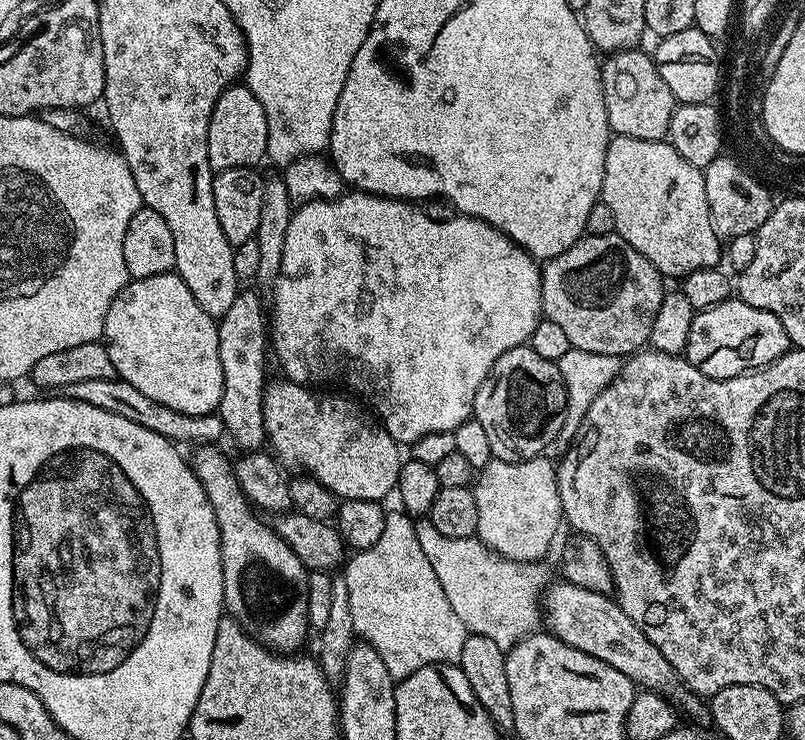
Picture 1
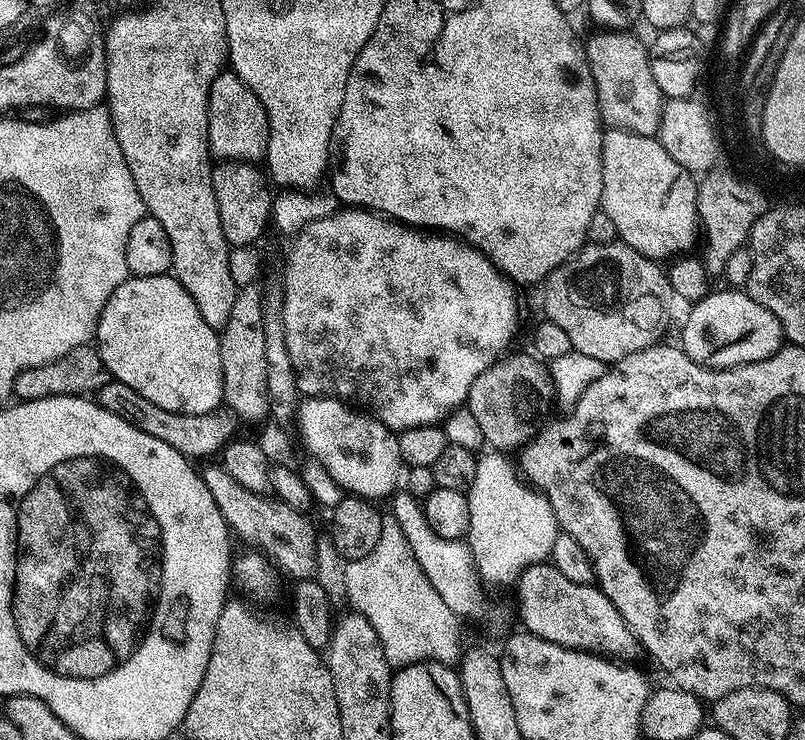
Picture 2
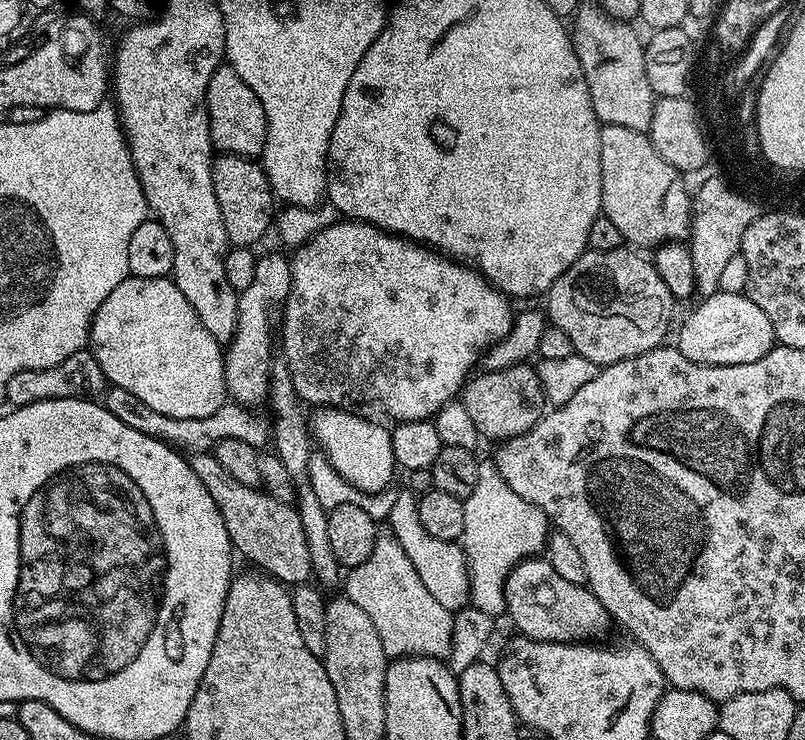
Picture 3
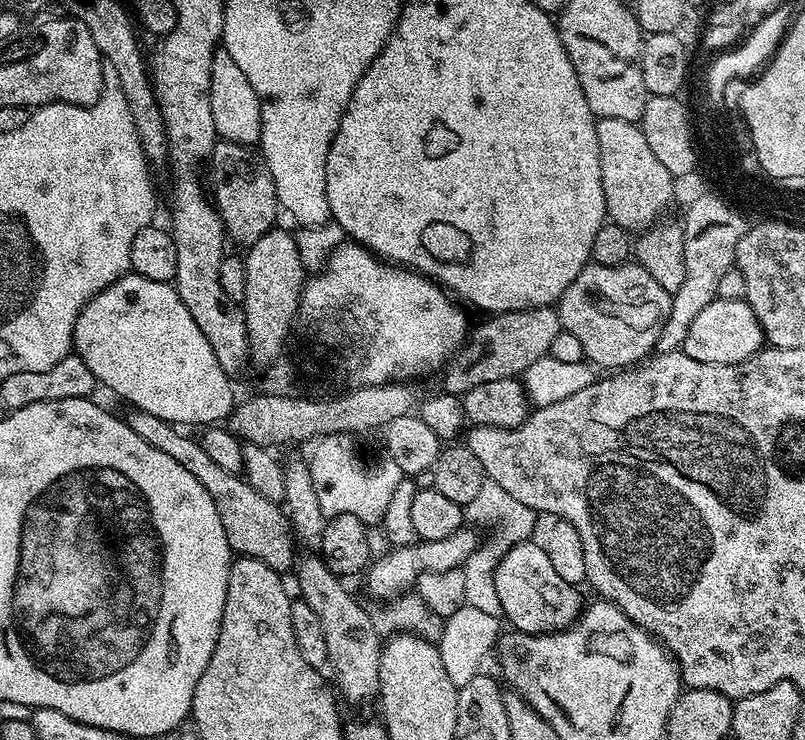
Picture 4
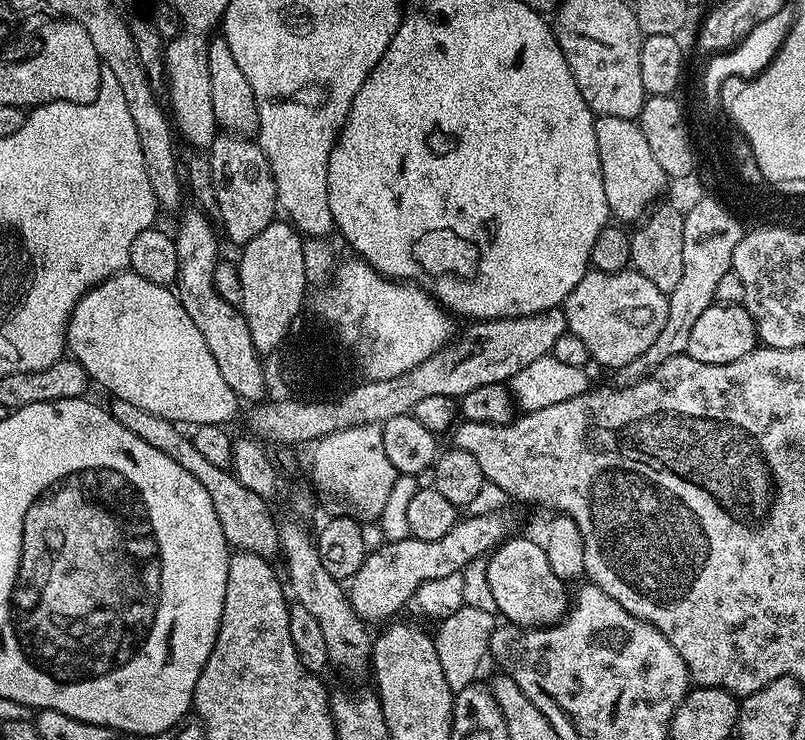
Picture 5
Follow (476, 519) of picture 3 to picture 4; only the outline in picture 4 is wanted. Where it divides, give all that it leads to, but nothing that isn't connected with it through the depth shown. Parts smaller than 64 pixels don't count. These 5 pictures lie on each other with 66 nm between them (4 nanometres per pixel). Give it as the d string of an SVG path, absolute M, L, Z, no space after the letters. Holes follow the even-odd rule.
M489 480L484 482L479 494L472 500L471 507L480 521L498 526L498 536L496 540L483 541L464 563L464 601L486 614L501 617L504 612L494 588L493 574L496 572L498 562L513 545L525 543L531 537L537 515L532 508L518 502L516 498L511 498L506 490Z

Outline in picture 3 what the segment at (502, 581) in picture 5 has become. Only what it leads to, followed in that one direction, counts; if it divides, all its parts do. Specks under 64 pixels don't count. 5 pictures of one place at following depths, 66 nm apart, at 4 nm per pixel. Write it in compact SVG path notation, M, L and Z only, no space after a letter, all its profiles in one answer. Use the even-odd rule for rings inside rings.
M547 558L524 559L510 572L504 584L505 606L507 619L516 623L515 631L521 636L529 636L531 640L554 642L555 644L575 644L577 642L595 641L608 626L610 617L602 602L584 584L566 582L562 574L554 570L554 566Z

